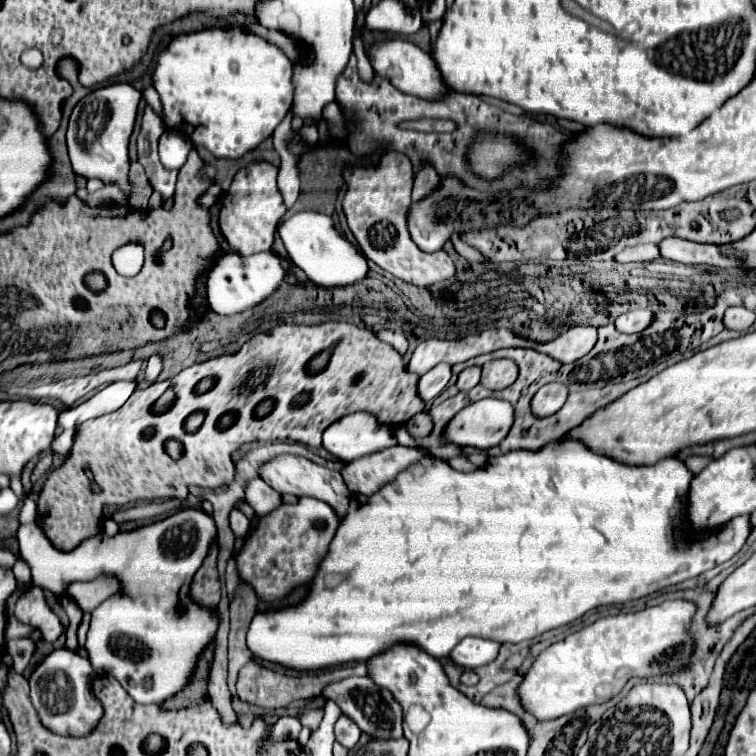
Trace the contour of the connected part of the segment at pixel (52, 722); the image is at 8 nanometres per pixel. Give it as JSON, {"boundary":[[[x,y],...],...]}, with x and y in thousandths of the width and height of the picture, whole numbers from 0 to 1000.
{"boundary":[[[87,856],[71,858],[40,893],[42,930],[53,946],[53,954],[77,972],[101,972],[108,975],[124,964],[135,948],[135,933],[122,919],[122,880],[114,869],[93,861]]]}

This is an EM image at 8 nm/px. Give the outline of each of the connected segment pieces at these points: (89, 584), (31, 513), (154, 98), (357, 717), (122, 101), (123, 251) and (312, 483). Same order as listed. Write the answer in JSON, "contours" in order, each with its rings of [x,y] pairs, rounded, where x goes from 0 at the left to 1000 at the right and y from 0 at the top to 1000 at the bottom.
{"contours":[[[[138,761],[127,763],[122,769],[106,769],[95,771],[90,784],[101,792],[101,798],[108,803],[108,808],[124,808],[138,792],[164,784],[164,776],[153,761]]],[[[34,660],[34,673],[29,673],[26,681],[26,694],[32,692],[45,692],[48,689],[48,665],[42,660]]],[[[198,112],[198,115],[193,115],[193,118],[188,120],[188,126],[190,126],[190,131],[196,134],[196,139],[201,139],[204,147],[206,147],[209,152],[214,152],[214,139],[212,139],[212,128],[209,128],[206,118]]],[[[460,896],[444,903],[434,903],[426,911],[426,919],[442,925],[452,943],[458,943],[466,954],[471,954],[471,959],[492,972],[495,978],[529,978],[532,975],[532,938],[529,933],[521,927],[519,917],[511,911],[503,911],[500,906],[495,906],[489,901],[489,896]]],[[[148,110],[143,115],[132,115],[101,136],[87,176],[87,189],[90,189],[90,202],[93,202],[98,229],[114,237],[130,234],[139,243],[153,242],[167,255],[168,263],[172,262],[175,253],[169,234],[169,221],[172,221],[169,184],[177,171],[185,128],[188,128],[185,120],[177,118],[172,110]]],[[[185,321],[161,324],[159,329],[151,332],[148,348],[151,348],[151,353],[153,353],[153,358],[159,364],[167,364],[167,366],[180,364],[188,356],[188,348],[190,348],[190,329],[188,329],[188,324]]],[[[368,602],[365,607],[354,610],[352,615],[344,618],[344,631],[360,644],[365,647],[370,655],[392,655],[392,657],[399,657],[399,655],[407,655],[407,657],[418,657],[423,663],[431,663],[447,681],[447,687],[452,689],[460,679],[460,665],[463,665],[463,649],[460,644],[455,642],[455,634],[447,623],[437,623],[426,615],[418,615],[413,612],[410,607],[402,607],[402,604],[392,604],[392,602]]]]}

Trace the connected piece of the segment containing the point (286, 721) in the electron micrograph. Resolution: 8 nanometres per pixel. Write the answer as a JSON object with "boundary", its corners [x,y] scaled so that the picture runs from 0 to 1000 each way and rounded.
{"boundary":[[[373,948],[368,951],[365,959],[360,959],[362,978],[394,978],[394,970],[397,970],[397,956],[394,951],[386,948]]]}

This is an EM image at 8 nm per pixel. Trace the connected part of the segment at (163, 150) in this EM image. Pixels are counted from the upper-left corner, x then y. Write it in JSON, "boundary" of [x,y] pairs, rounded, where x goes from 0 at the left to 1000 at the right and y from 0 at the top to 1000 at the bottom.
{"boundary":[[[220,172],[209,190],[209,201],[214,218],[222,225],[237,225],[247,212],[254,196],[249,181],[239,180],[237,173]]]}

